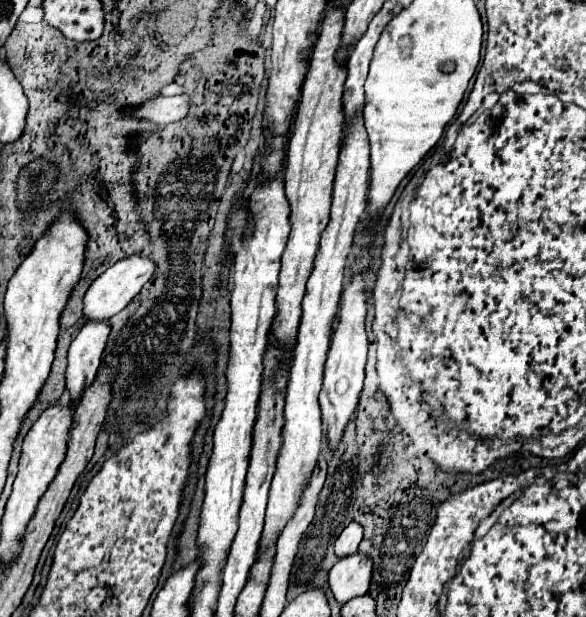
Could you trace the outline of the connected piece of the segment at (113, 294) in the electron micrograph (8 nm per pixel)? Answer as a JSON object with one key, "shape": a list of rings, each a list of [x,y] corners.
{"shape":[[[133,254],[129,258],[123,258],[119,260],[117,264],[113,264],[111,268],[107,268],[91,286],[89,290],[85,292],[85,298],[83,298],[83,316],[87,320],[109,320],[111,316],[115,316],[117,312],[121,312],[131,300],[133,296],[139,294],[139,290],[143,288],[143,284],[151,278],[153,274],[153,268],[155,264],[151,262],[151,258],[147,254]]]}

